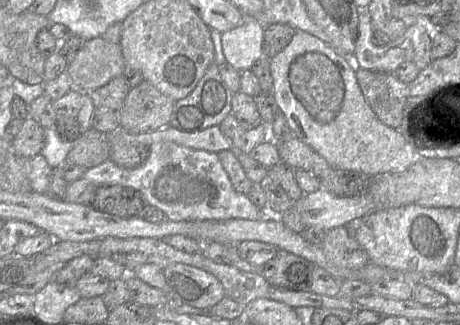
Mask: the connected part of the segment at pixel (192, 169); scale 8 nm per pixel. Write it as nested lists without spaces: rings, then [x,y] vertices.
[[[173,142],[152,144],[148,160],[138,168],[120,167],[109,158],[87,169],[83,178],[95,185],[118,184],[132,187],[140,192],[146,204],[163,211],[171,221],[259,220],[266,216],[248,195],[233,188],[218,153],[195,150]]]

